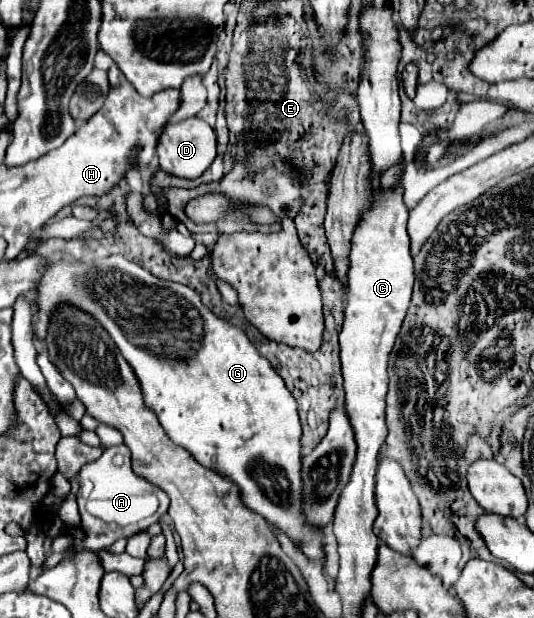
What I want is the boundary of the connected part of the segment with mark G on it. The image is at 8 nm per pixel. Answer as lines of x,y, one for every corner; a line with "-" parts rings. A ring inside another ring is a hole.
58,254
46,268
42,278
36,282
36,306
38,322
34,324
34,336
42,342
42,352
38,352
36,362
42,370
49,390
60,402
76,398
72,385
63,378
47,353
46,332
50,324
50,314
60,308
60,304
70,304
86,314
90,314
98,324
110,334
126,362
132,366
140,388
142,398
148,410
152,410
170,436
182,448
194,454
194,458
206,466
222,472
232,478
242,492
242,502
266,518
266,522
276,524
292,540
296,540
302,552
310,558
324,558
322,552
322,532
306,528
302,520
302,500
300,500
300,420
296,412
296,400
290,390
284,386
280,374
272,364
258,354
248,336
228,320
210,312
200,296
176,282
166,282
152,276
142,266
126,260
124,256
106,256
94,258
90,262
76,260
72,256
-
158,308
170,308
166,316
158,314

